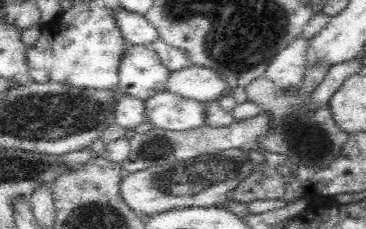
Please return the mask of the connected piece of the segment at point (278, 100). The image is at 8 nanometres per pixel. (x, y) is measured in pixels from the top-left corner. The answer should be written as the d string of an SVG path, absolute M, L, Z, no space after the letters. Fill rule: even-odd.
M325 64L310 66L297 87L286 90L277 89L264 75L246 85L248 100L259 105L261 112L269 118L267 131L257 141L262 151L285 155L297 167L304 165L315 171L325 169L339 157L341 147L349 139L349 133L341 131L328 105L309 110L305 104L313 91L321 85L329 69L331 66Z

